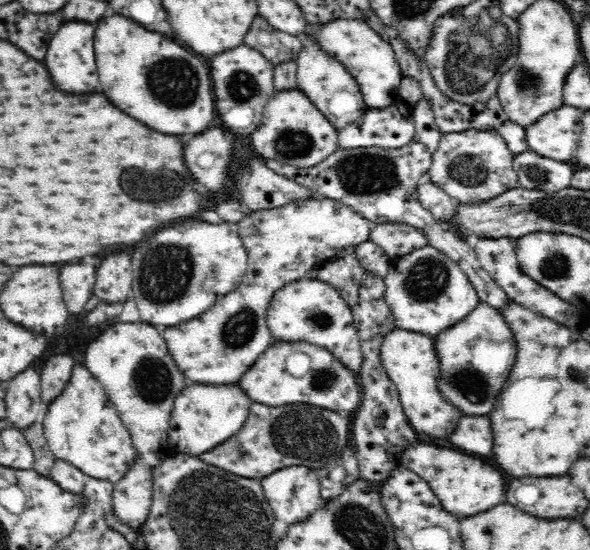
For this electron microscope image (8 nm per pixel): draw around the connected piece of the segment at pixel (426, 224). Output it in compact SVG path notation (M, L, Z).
M424 95L415 103L410 113L415 134L412 140L403 147L384 149L380 147L360 147L356 149L338 148L333 155L324 161L307 168L298 168L283 164L275 159L262 159L272 171L286 176L312 191L321 193L324 198L330 198L352 208L362 214L367 220L385 223L407 223L421 231L429 241L429 245L439 249L444 255L457 262L467 278L477 291L480 302L501 311L510 301L508 294L490 277L490 274L480 265L474 248L466 244L462 237L448 230L442 221L437 220L430 211L422 206L416 197L418 183L427 177L432 155L438 149L442 133L435 122L432 104Z

